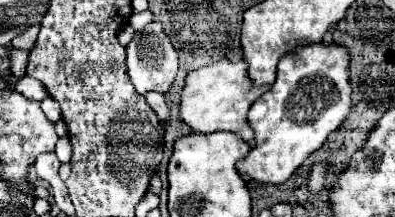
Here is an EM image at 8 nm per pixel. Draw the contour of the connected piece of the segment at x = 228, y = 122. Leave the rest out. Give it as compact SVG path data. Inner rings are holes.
M224 58L212 66L204 66L204 68L188 72L186 84L180 94L180 118L196 134L212 134L212 132L220 132L220 130L234 132L244 142L254 144L254 136L252 136L252 130L248 128L246 114L248 114L252 102L258 96L262 96L268 88L270 86L254 88L250 84L248 74L246 74L246 64L242 60L234 64Z

